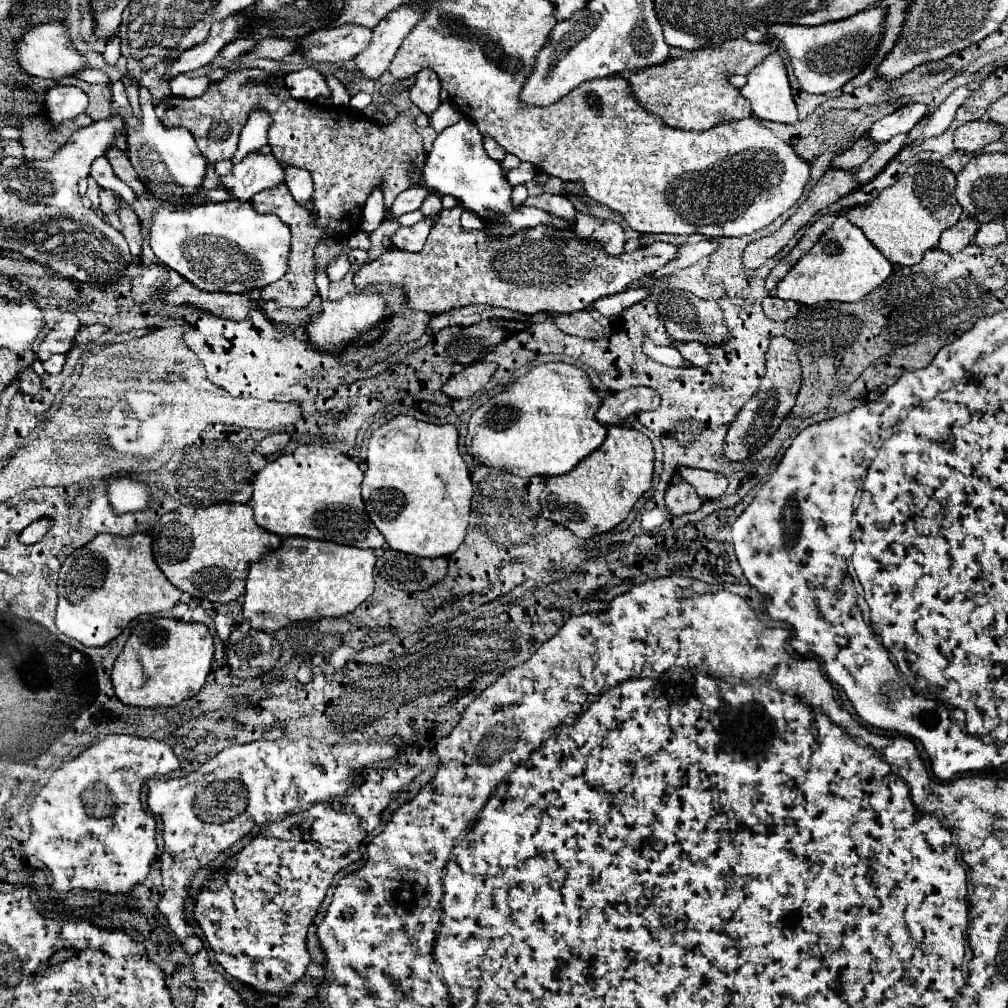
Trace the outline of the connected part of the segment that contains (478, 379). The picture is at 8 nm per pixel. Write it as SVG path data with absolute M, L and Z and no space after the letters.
M474 363L474 365L468 365L462 373L450 377L444 383L442 391L450 399L472 397L474 393L478 393L490 381L490 377L494 375L494 371L496 371L494 363Z

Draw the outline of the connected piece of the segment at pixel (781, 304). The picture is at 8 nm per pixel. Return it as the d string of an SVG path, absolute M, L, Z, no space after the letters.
M766 297L762 301L762 309L768 319L772 321L788 321L798 313L798 303L796 301L782 301L778 297Z

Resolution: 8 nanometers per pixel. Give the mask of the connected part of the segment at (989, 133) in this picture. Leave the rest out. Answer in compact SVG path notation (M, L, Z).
M970 121L956 129L954 133L954 147L962 153L978 153L984 145L1000 139L1004 127L994 121Z

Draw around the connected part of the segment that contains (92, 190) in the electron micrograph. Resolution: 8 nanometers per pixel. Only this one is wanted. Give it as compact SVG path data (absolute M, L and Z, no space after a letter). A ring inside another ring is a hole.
M88 177L88 191L86 191L86 197L88 197L88 201L92 203L92 209L94 209L94 211L98 209L98 193L100 193L100 185L98 185L92 177Z

